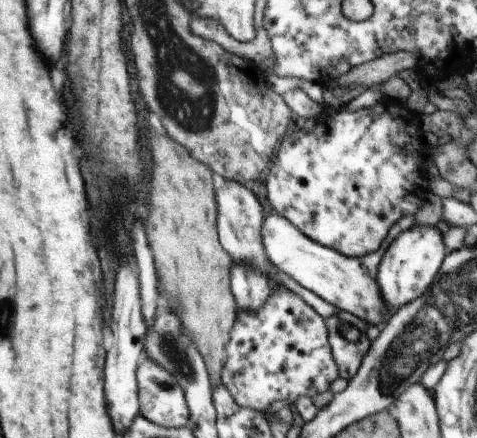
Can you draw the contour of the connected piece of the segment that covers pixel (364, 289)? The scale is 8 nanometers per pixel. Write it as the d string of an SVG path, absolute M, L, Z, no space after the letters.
M273 211L264 213L261 224L261 245L268 262L276 271L286 273L298 285L308 289L326 303L377 327L380 327L389 316L384 309L384 299L380 299L379 284L376 283L377 267L384 251L374 251L360 258L342 255L332 248L308 239L308 236L305 236L291 220L278 216Z

